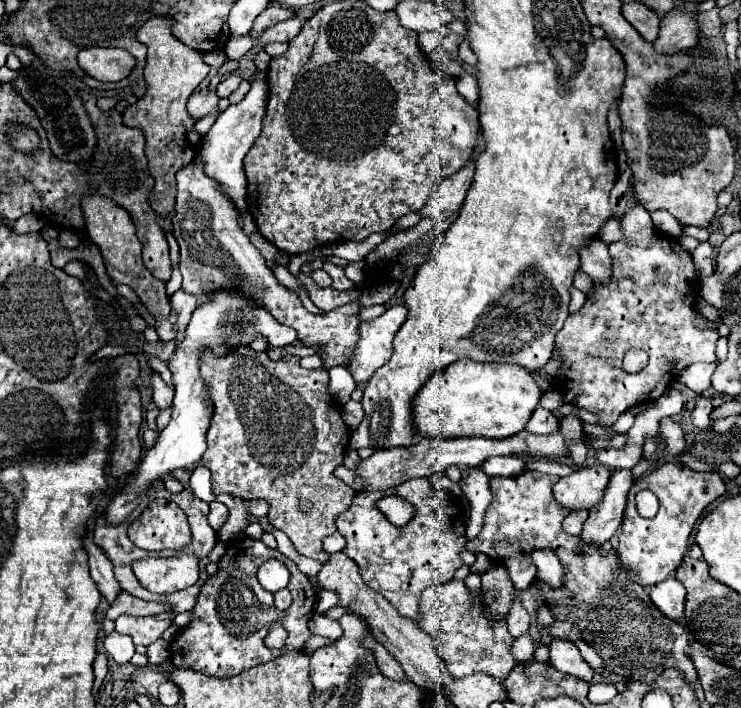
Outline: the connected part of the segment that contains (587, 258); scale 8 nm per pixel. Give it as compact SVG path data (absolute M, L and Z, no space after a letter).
M600 239L592 241L580 251L580 269L590 275L596 285L606 285L612 277L612 259L608 253L608 245Z

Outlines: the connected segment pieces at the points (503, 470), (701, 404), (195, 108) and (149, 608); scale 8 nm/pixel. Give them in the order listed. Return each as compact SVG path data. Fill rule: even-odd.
M510 455L510 457L492 457L488 461L484 461L480 465L480 469L488 475L488 477L514 477L520 475L524 471L524 459Z
M700 395L696 399L696 405L692 409L692 423L698 427L698 429L706 429L710 425L710 413L712 413L714 405L710 401L710 397L706 395Z
M200 89L198 93L194 93L190 99L188 99L188 113L198 121L206 115L216 115L220 113L218 109L218 95L214 91L208 91L208 89Z
M120 591L120 595L116 597L116 603L110 605L108 609L108 619L116 619L120 615L156 615L160 611L170 611L166 605L162 603L150 603L150 601L142 601L142 599L136 599L134 595L128 595L126 591Z

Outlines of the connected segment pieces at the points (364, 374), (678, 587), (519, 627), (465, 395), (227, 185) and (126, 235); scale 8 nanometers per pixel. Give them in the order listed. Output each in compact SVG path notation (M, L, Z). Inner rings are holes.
M392 305L384 315L360 323L360 339L356 341L346 365L356 383L368 381L372 373L388 361L392 355L392 339L400 325L406 321L406 315L408 311L404 305Z
M674 577L650 587L650 599L664 615L668 615L668 619L680 621L684 617L686 591L682 583L676 581Z
M516 593L516 597L514 597L514 603L512 603L512 607L510 607L510 613L508 613L506 623L508 623L508 631L510 631L514 637L520 637L520 635L526 633L528 627L530 627L530 615L528 615L528 611L526 611L524 605L522 605L520 593Z
M460 359L432 375L414 399L414 425L424 437L488 437L504 439L522 431L542 397L534 375L510 363L478 363Z
M256 71L254 77L250 79L250 91L246 93L246 97L240 103L234 103L226 111L222 111L212 129L204 135L202 151L202 161L206 167L204 171L224 187L224 191L230 195L232 203L238 209L246 209L246 175L242 169L242 159L252 147L254 139L260 135L262 119L266 115L266 103L268 103L266 71Z
M84 195L82 197L82 211L84 211L88 235L102 251L102 257L104 257L104 263L106 263L106 273L112 277L114 283L126 283L128 287L134 289L138 299L144 303L144 307L154 317L156 333L162 341L176 339L176 329L168 321L170 305L168 305L168 295L166 295L166 283L160 283L144 267L144 263L142 263L142 245L136 237L136 229L134 229L134 223L132 223L130 215L122 207L114 205L110 199L106 199L102 195Z

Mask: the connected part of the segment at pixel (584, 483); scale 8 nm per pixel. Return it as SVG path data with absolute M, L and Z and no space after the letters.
M590 465L576 469L568 477L562 477L553 486L556 501L570 511L590 511L604 497L604 487L608 487L610 471L604 465Z

